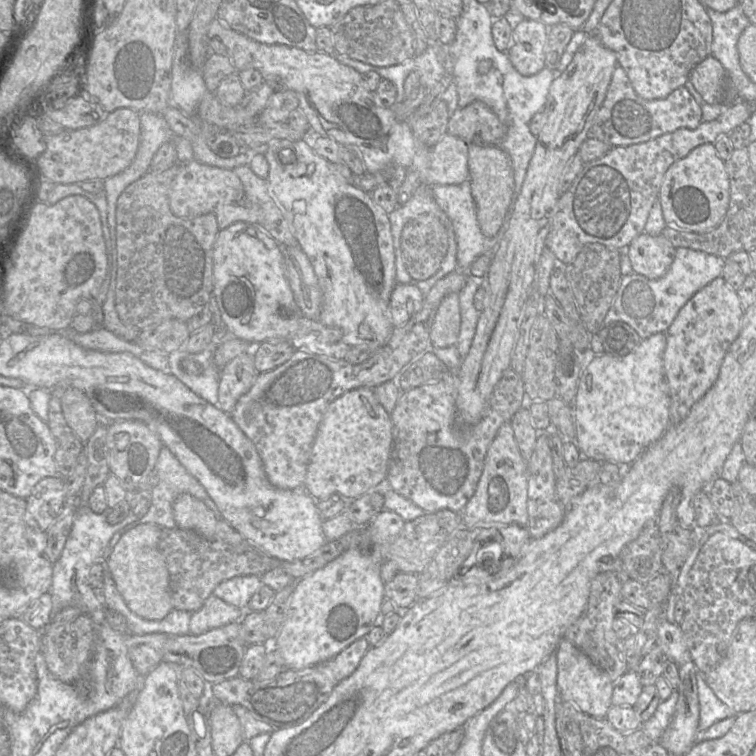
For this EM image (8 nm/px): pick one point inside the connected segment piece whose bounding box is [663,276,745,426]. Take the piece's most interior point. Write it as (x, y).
(698, 339)

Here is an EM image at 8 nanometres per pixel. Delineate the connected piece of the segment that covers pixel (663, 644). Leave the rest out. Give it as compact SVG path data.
M661 617L658 623L657 644L666 658L674 661L678 666L692 660L680 625L672 624L664 617Z

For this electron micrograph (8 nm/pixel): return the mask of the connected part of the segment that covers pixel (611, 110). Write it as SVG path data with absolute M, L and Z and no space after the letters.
M618 65L589 136L615 148L643 143L679 128L695 129L701 122L701 106L685 86L675 89L666 98L645 100L635 92L625 70Z

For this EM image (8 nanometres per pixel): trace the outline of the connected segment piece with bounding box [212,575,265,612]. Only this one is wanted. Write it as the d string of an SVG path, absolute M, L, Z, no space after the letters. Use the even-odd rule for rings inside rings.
M236 576L219 583L212 595L246 612L250 598L262 587L261 576Z

